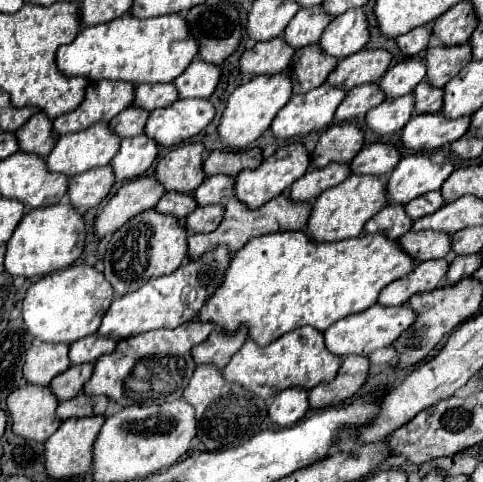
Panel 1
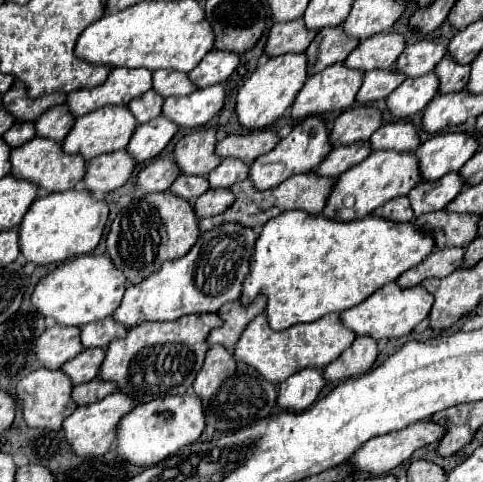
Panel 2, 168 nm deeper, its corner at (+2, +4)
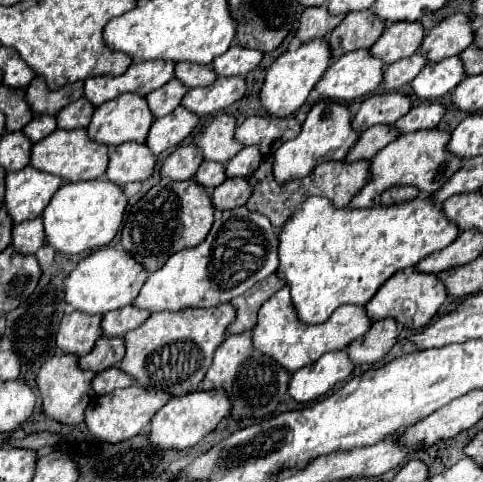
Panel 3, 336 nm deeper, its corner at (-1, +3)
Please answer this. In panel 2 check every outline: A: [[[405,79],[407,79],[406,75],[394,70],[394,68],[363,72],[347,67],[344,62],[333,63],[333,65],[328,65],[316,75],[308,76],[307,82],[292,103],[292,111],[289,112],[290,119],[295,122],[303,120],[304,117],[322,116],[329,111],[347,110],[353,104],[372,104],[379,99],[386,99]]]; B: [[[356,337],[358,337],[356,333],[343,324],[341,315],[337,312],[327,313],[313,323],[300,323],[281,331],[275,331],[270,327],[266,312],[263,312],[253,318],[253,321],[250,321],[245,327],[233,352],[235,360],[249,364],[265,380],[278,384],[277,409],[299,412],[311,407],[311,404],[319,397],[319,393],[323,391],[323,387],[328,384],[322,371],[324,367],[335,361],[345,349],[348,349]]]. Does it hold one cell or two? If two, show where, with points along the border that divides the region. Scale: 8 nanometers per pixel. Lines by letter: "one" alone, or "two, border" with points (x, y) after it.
A: two, border (364, 72), (362, 82), (356, 92), (356, 103)
B: two, border (321, 370), (307, 365), (278, 384)

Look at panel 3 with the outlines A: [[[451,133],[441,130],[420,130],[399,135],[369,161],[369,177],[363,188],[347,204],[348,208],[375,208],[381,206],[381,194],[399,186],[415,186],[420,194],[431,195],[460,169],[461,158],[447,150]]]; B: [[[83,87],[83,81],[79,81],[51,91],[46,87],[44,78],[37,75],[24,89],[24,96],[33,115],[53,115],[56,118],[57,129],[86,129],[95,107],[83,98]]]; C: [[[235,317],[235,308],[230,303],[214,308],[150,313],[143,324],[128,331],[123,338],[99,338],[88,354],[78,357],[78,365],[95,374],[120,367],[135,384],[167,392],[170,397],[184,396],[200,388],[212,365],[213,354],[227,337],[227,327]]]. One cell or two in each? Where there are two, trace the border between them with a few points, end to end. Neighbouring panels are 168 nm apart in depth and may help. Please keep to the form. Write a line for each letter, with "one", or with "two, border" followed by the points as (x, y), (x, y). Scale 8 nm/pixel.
A: one
B: two, border (82, 98), (80, 97), (68, 103), (54, 116)
C: two, border (123, 338), (124, 353), (119, 361), (119, 366)

